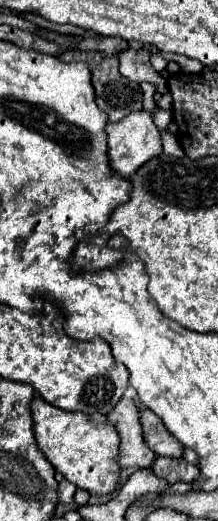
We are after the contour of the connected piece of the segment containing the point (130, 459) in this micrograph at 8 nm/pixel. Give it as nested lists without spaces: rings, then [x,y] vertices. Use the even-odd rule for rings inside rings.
[[[122,397],[116,407],[108,413],[108,421],[120,433],[120,465],[122,469],[130,467],[150,467],[156,459],[154,451],[144,443],[142,425],[140,425],[140,411],[136,403],[128,397]]]

